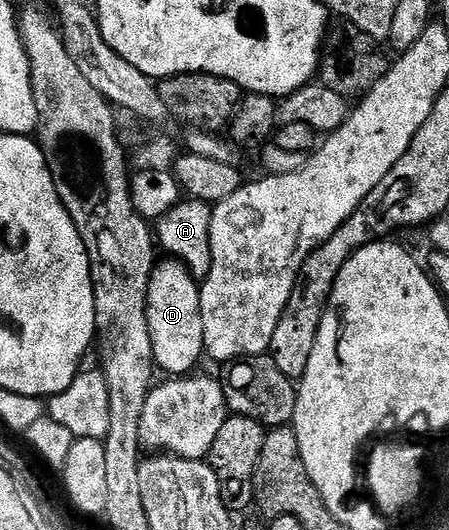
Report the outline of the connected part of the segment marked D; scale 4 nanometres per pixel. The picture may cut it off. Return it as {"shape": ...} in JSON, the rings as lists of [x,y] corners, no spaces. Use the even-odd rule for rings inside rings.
{"shape":[[[170,257],[156,262],[151,270],[149,293],[147,294],[147,320],[149,337],[153,341],[155,366],[160,372],[168,371],[171,377],[187,377],[196,370],[199,358],[204,358],[203,338],[205,329],[201,325],[201,297],[199,283],[189,273],[186,265]]]}

